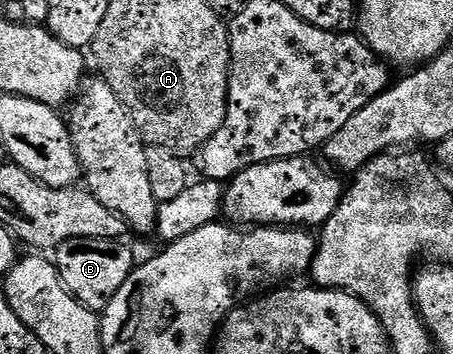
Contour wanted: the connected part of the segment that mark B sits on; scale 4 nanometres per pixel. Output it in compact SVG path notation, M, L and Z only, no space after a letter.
M72 239L55 248L57 272L63 285L88 311L98 313L123 289L123 281L133 272L133 249L119 239Z

